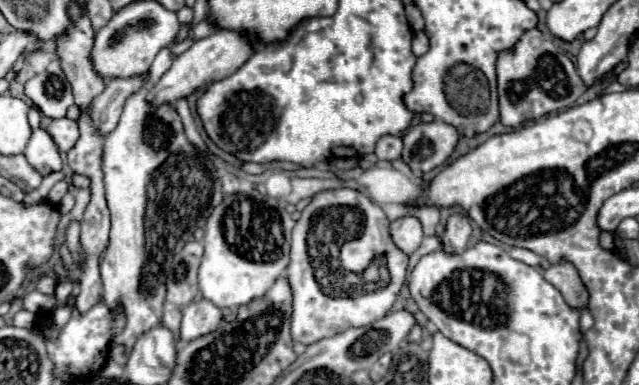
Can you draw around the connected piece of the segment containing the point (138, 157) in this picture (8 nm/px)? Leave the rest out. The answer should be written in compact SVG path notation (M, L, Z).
M160 50L146 72L148 78L142 88L128 96L118 126L104 138L102 146L102 174L112 214L110 244L100 266L104 300L108 304L108 298L118 298L126 310L126 328L112 342L124 344L128 352L144 332L160 324L166 298L162 272L162 264L166 260L164 254L174 252L182 236L190 236L196 226L204 224L202 220L206 218L206 208L222 202L216 170L212 162L188 142L176 108L172 104L152 106L146 100L146 94L170 68L170 64L170 50Z

